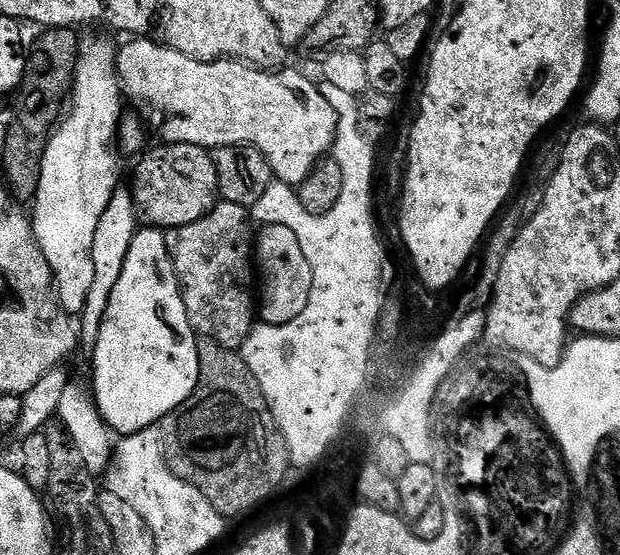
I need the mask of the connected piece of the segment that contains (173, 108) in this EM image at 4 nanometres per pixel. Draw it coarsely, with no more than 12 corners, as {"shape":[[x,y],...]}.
{"shape":[[148,36],[122,94],[165,143],[252,146],[298,188],[338,110],[296,70],[200,62]]}

